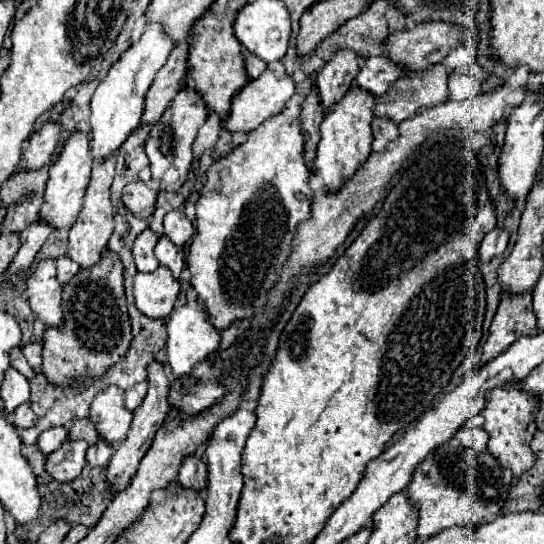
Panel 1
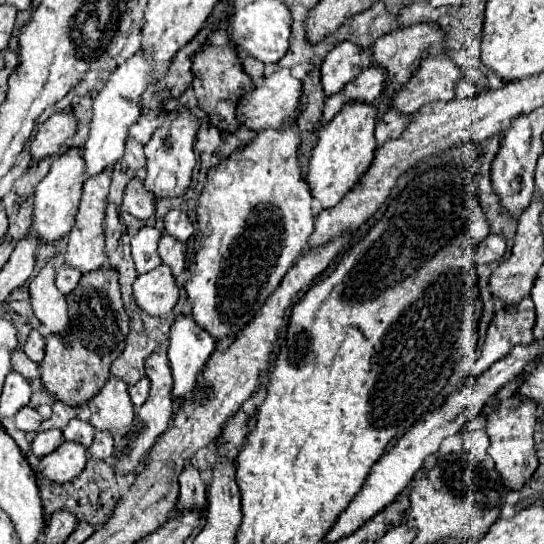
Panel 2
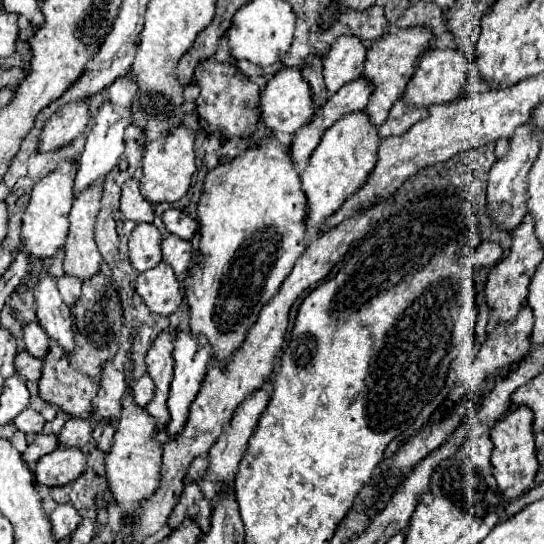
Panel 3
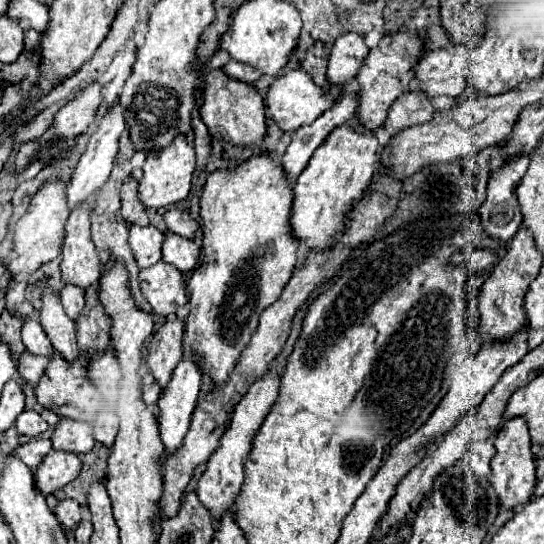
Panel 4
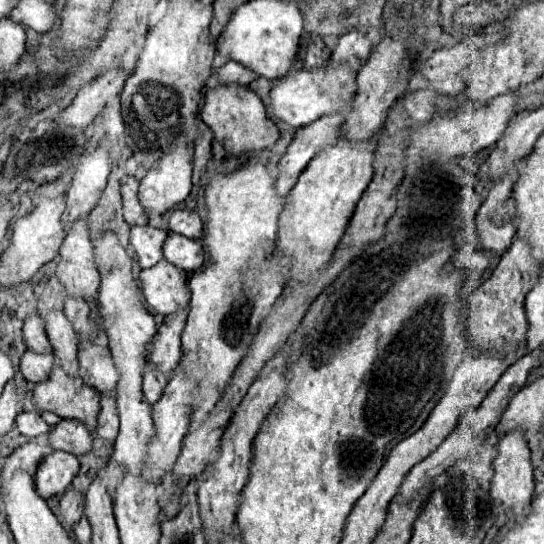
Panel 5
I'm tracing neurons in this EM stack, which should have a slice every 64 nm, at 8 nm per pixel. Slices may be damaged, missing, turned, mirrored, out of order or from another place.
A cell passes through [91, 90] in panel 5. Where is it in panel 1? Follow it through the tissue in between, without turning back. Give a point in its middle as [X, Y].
[36, 154]

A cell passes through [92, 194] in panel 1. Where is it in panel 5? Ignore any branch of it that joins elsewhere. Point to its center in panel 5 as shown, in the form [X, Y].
[76, 269]

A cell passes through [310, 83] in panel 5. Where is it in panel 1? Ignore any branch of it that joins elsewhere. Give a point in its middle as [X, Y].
[267, 97]

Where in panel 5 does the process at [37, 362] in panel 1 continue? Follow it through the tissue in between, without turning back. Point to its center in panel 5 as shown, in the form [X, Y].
[34, 328]

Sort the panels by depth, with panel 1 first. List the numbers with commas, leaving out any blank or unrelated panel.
1, 2, 3, 4, 5

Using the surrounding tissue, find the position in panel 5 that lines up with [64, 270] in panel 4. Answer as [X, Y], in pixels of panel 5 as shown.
[64, 270]

